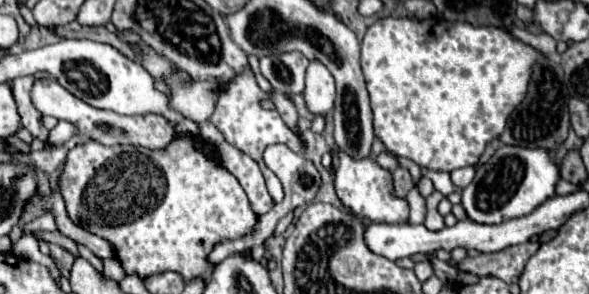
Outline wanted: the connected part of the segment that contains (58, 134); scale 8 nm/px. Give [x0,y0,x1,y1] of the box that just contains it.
[32,121,74,149]

